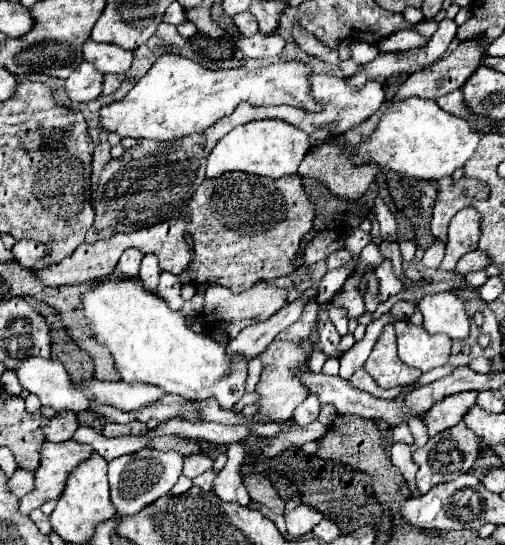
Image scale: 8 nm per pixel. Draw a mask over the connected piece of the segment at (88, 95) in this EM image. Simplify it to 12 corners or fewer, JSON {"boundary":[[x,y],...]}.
{"boundary":[[81,62],[65,80],[71,100],[89,102],[101,94],[103,74]]}

